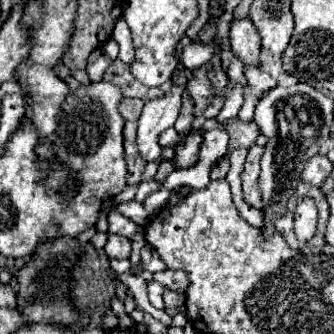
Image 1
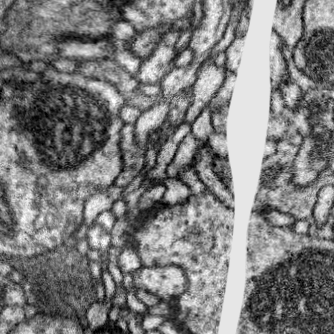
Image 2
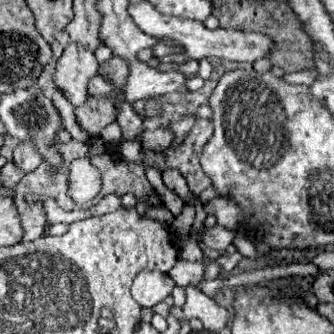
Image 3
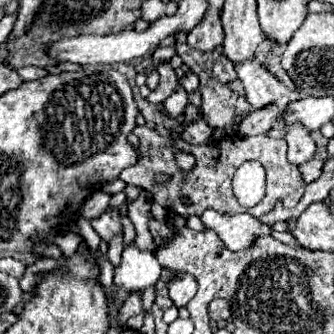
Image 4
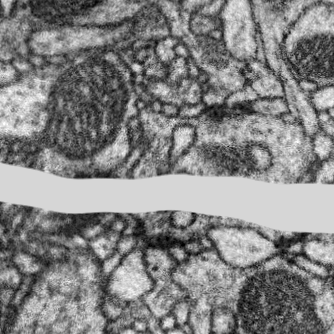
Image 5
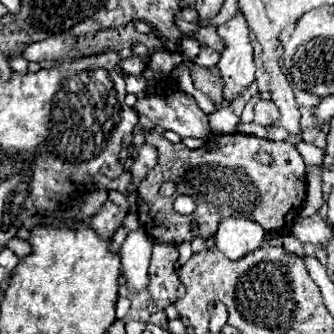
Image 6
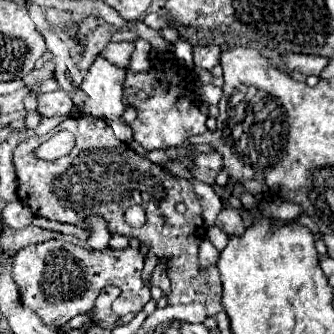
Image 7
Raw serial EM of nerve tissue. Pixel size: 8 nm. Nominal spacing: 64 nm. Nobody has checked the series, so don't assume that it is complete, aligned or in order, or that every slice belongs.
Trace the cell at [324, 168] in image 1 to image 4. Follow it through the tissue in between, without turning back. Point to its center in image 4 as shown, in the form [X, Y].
[301, 149]

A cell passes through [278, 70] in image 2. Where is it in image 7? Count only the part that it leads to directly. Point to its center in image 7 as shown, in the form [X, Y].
[58, 103]

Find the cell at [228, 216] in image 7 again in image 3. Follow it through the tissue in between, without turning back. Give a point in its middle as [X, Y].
[215, 240]

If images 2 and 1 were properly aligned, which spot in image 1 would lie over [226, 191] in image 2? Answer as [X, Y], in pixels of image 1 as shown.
[234, 197]

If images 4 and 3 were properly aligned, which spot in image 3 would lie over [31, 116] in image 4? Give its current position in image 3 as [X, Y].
[300, 127]

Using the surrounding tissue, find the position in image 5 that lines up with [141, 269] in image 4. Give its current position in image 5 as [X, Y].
[136, 284]

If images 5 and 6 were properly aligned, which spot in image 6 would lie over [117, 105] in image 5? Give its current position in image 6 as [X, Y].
[113, 117]

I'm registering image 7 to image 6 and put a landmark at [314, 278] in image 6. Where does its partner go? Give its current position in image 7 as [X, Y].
[9, 262]

